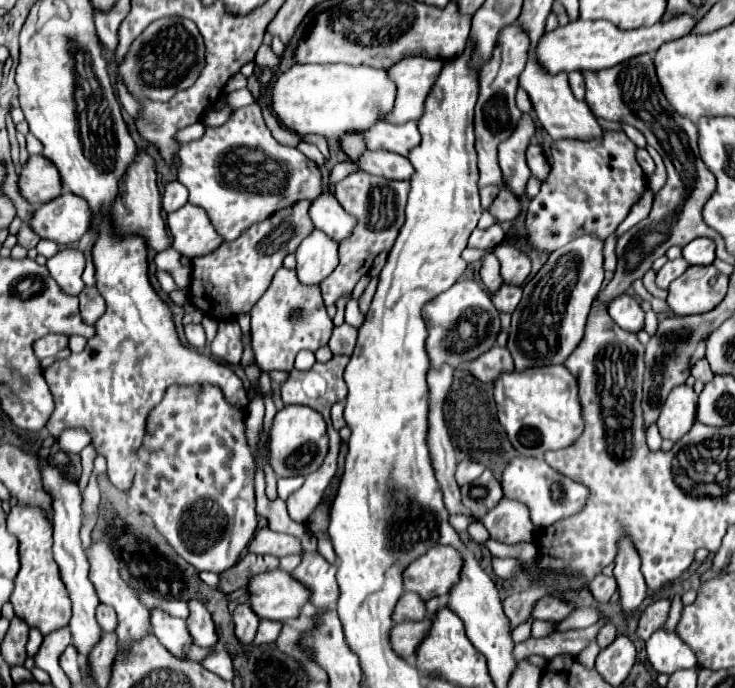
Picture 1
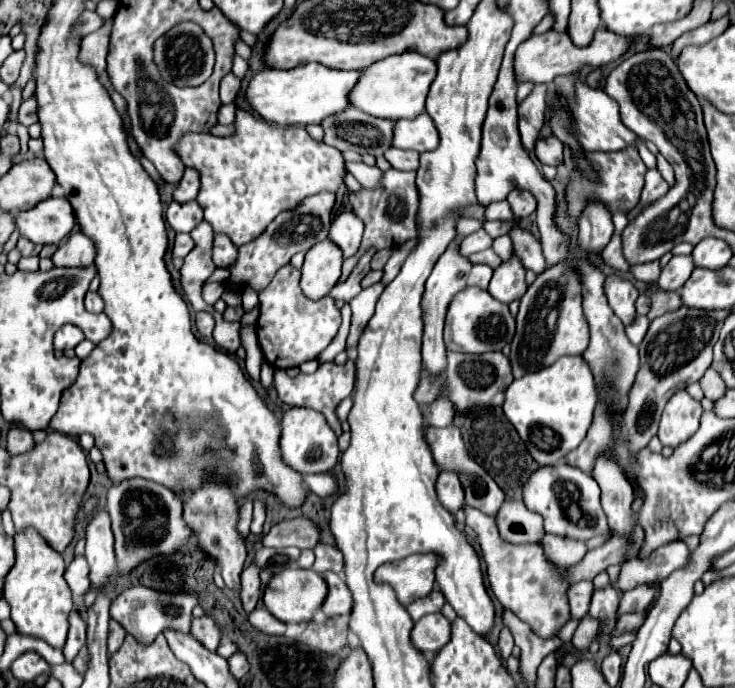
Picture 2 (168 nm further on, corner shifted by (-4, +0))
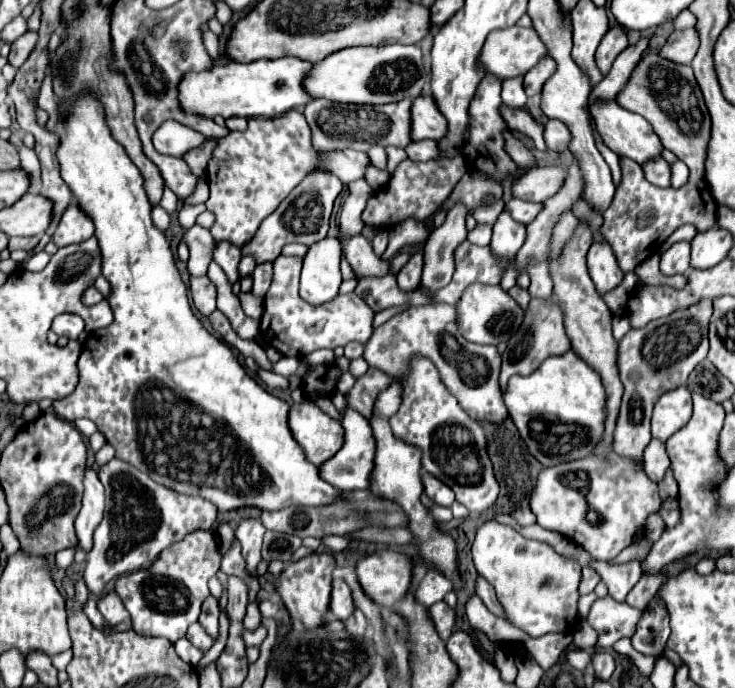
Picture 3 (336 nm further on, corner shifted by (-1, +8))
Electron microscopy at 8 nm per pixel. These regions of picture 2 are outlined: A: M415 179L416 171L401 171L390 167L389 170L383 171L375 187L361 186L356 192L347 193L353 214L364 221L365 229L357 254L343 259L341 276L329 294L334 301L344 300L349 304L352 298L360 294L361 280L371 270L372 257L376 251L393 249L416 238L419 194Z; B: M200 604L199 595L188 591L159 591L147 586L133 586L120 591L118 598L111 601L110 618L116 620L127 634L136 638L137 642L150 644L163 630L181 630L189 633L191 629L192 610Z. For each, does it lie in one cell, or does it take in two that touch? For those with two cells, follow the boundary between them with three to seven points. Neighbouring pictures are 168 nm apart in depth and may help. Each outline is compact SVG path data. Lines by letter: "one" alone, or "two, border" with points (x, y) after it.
A: two, border (376, 250), (370, 248), (355, 264), (347, 277), (337, 284)
B: one

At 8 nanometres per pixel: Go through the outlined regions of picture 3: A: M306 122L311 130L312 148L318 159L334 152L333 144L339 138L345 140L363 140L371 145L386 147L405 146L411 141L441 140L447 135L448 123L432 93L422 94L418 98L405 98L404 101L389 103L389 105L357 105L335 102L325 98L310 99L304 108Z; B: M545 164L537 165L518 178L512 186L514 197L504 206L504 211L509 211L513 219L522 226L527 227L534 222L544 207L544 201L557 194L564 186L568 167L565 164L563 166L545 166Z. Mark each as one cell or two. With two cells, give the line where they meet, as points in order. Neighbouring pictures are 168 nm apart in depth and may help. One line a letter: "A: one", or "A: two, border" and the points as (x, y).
A: two, border (412, 99), (409, 107), (409, 137), (412, 140)
B: two, border (514, 197), (530, 201), (541, 201), (543, 203)

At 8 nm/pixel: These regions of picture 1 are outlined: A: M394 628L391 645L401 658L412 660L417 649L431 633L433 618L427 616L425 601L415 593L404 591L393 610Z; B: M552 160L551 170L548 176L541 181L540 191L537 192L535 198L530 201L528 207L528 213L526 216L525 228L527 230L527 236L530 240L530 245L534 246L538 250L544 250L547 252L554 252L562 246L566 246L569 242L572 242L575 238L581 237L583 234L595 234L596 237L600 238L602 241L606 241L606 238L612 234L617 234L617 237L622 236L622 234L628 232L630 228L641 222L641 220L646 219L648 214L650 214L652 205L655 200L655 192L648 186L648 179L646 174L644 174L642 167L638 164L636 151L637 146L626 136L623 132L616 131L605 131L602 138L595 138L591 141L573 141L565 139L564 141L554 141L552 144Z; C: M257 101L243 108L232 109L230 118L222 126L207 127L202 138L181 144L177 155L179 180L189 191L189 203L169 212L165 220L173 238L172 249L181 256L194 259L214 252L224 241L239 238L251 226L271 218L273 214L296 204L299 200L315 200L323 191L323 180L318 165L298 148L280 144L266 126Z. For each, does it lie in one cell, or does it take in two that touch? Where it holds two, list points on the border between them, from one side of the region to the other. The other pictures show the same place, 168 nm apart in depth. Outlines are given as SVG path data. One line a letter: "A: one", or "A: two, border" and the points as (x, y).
A: two, border (427, 616), (418, 621), (408, 620), (395, 624)
B: two, border (649, 187), (631, 206), (628, 213), (617, 225), (615, 232)
C: two, border (189, 203), (197, 205), (204, 211), (213, 228), (225, 240)

